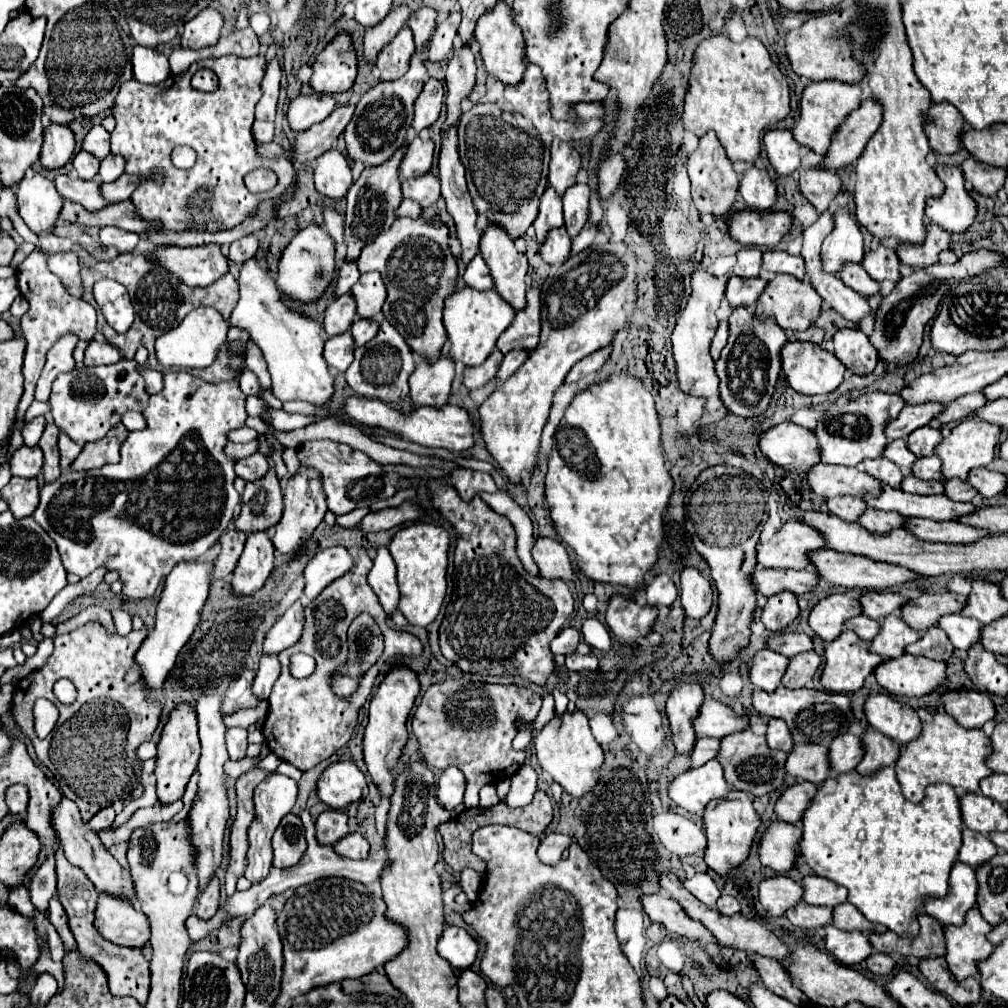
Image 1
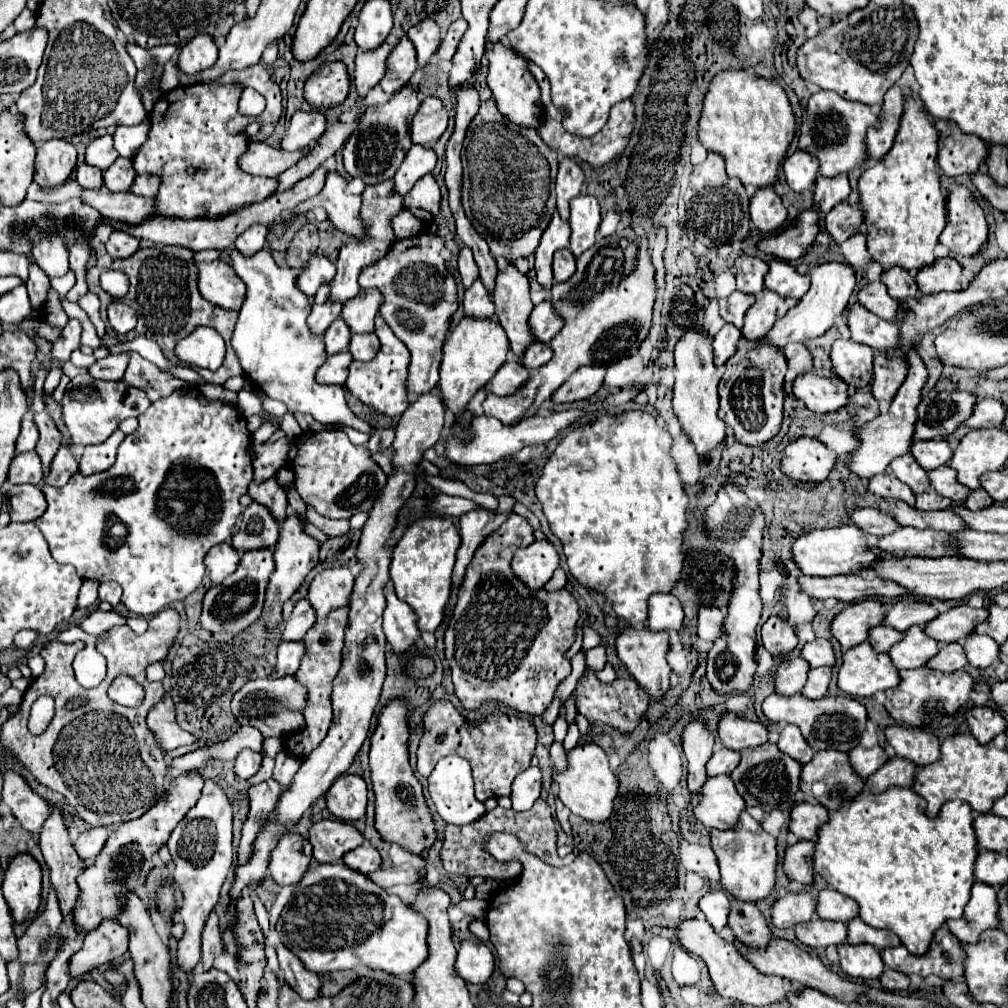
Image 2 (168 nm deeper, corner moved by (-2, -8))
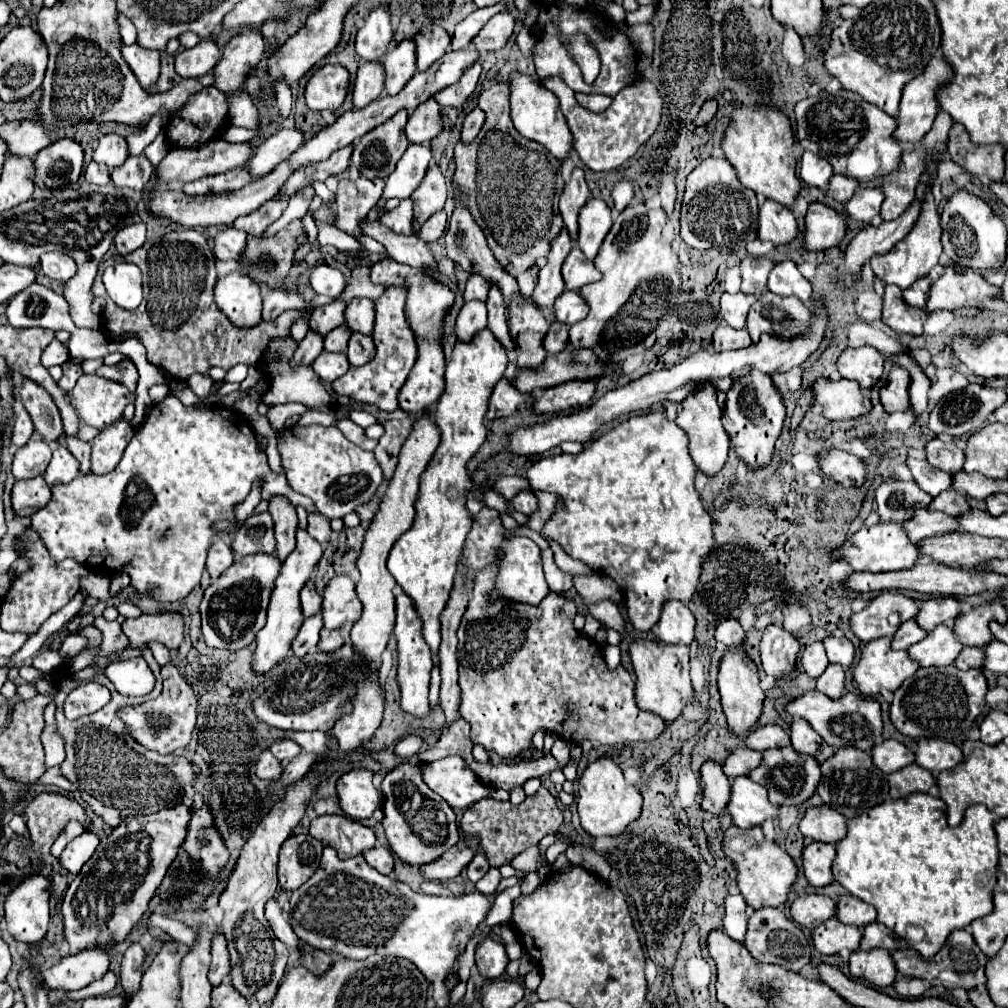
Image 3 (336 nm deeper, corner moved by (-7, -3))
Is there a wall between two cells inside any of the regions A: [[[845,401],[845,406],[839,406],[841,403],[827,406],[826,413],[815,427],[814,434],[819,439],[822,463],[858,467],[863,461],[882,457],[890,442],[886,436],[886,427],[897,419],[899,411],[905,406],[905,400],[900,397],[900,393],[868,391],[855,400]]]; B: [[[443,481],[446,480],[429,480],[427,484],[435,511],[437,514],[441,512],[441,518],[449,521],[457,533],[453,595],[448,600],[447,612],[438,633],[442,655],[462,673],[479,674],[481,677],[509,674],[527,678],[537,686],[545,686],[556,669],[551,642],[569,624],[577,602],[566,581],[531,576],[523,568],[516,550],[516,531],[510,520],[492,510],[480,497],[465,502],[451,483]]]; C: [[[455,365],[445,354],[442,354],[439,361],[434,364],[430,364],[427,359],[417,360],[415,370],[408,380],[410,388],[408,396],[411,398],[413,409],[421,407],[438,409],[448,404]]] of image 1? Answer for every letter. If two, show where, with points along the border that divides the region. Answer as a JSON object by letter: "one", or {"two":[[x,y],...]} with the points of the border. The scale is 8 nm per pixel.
{"A":"one","B":"one","C":"one"}

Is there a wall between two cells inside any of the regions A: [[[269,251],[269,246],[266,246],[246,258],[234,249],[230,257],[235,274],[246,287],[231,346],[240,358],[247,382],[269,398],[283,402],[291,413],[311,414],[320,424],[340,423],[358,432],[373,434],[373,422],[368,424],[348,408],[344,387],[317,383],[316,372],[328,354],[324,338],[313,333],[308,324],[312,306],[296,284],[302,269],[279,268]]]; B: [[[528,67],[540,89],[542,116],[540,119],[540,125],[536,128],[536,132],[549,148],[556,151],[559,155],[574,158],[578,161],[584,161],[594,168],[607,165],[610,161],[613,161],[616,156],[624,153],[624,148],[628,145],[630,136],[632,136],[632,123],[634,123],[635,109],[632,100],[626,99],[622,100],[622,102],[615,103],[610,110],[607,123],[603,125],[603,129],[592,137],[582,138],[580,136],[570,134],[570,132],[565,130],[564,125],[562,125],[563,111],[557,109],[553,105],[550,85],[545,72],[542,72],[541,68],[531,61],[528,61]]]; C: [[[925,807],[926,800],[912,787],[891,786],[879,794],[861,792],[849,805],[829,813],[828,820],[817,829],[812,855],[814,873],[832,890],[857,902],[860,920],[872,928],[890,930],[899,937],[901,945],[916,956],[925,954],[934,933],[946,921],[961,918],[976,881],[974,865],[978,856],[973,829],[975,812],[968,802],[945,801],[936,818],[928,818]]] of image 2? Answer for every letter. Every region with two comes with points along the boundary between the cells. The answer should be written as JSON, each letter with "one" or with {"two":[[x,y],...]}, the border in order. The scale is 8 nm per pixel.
{"A":"one","B":"one","C":"one"}

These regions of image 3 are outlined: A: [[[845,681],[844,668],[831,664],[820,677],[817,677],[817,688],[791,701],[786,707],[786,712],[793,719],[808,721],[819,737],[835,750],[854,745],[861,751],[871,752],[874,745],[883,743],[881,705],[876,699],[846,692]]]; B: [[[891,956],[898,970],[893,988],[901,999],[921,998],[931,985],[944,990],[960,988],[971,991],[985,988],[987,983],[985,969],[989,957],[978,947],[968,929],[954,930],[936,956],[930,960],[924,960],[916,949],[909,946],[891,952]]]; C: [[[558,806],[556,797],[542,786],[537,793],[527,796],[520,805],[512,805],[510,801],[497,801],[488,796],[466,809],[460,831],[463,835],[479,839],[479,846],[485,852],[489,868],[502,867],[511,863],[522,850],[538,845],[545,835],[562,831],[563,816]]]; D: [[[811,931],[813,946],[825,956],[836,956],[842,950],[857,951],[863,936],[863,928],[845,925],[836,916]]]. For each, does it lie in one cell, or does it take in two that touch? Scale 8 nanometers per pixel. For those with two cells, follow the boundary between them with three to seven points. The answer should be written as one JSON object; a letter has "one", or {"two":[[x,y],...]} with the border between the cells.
{"A":{"two":[[815,689],[834,699],[840,697],[845,691]]},"B":{"two":[[898,974],[922,978],[929,985]]},"C":"one","D":"one"}

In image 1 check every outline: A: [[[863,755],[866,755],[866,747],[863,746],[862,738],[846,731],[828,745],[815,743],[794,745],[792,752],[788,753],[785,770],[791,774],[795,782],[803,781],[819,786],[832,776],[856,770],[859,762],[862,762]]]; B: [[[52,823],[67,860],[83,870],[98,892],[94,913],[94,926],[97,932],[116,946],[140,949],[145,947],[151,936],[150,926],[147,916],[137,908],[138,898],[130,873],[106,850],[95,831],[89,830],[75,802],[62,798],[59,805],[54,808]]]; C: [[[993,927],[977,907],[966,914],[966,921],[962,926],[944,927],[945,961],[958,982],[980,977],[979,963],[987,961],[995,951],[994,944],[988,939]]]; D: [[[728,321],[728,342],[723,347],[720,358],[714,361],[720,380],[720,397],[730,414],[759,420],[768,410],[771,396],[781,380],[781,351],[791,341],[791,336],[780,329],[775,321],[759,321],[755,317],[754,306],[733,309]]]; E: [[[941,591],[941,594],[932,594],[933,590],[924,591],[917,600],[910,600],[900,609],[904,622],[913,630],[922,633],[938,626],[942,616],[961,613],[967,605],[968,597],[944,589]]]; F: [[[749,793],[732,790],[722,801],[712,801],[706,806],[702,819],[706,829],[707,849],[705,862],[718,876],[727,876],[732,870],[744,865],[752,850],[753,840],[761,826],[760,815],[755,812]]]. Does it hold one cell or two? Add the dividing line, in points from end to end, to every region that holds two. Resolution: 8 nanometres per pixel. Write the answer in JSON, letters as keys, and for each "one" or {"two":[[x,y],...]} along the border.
{"A":{"two":[[828,745],[829,765],[833,775]]},"B":{"two":[[98,895],[107,894],[117,897],[136,907]]},"C":"one","D":"one","E":"one","F":"one"}

